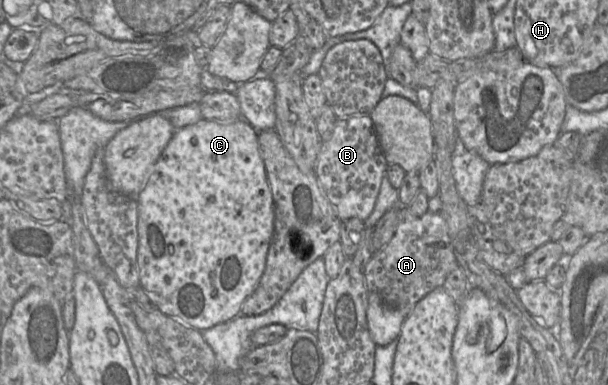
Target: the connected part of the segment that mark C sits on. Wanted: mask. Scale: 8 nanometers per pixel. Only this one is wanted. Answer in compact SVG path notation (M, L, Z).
M202 119L195 124L176 130L150 172L144 188L137 196L137 217L139 286L147 292L158 310L199 331L229 321L241 314L244 301L254 291L264 272L274 231L274 203L259 149L258 131L245 119L238 119L232 123L218 123Z

